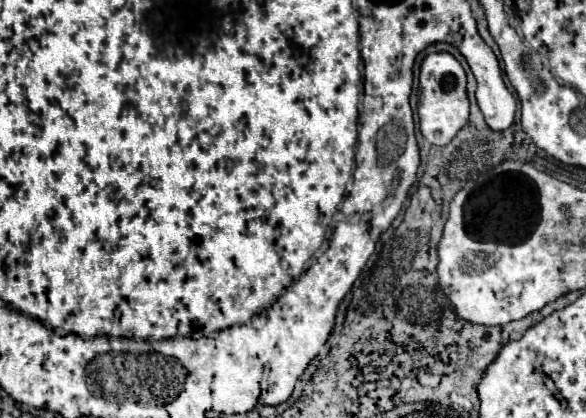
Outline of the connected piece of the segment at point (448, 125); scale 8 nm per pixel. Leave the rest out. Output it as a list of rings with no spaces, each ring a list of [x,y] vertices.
[[[440,52],[424,58],[420,66],[418,114],[422,136],[434,146],[446,146],[466,126],[470,114],[470,102],[466,94],[466,72],[452,54]]]

